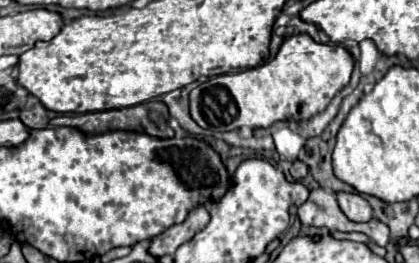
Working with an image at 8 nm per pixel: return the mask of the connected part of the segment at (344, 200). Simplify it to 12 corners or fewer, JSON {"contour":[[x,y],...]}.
{"contour":[[336,193],[352,221],[370,221],[372,207],[358,193]]}

